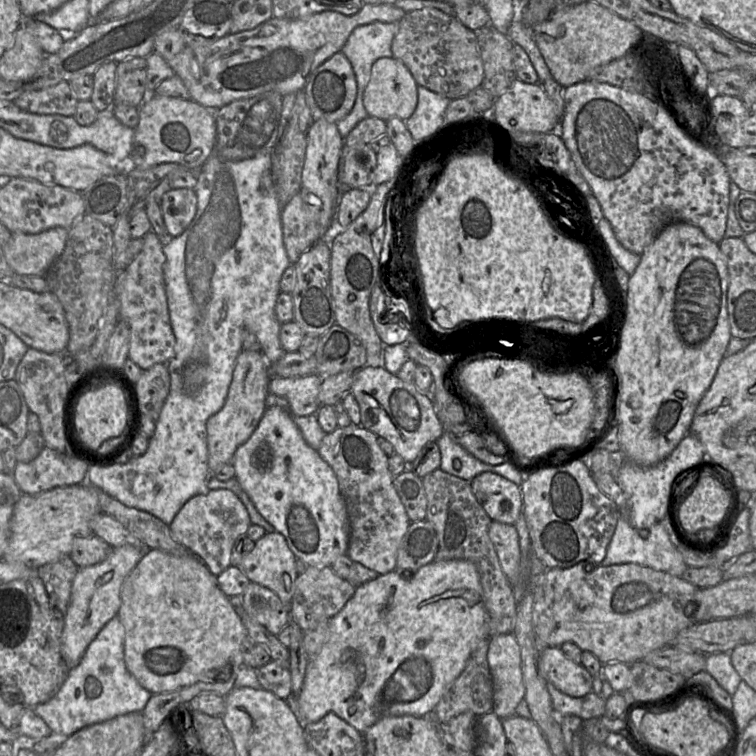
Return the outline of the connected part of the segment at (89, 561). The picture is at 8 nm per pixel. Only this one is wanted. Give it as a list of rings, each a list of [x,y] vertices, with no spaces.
[[[90,534],[74,539],[69,556],[78,568],[82,568],[104,561],[112,548],[96,535]]]

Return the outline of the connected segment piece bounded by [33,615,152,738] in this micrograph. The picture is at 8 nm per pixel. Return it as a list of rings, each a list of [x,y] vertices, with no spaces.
[[[116,615],[99,631],[79,664],[70,670],[59,691],[47,702],[33,707],[58,738],[67,738],[80,729],[116,716],[142,712],[152,696],[128,670],[124,656],[125,629]]]

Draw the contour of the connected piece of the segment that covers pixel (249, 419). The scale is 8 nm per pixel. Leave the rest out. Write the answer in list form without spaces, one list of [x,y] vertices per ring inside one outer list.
[[[243,350],[239,353],[224,406],[206,422],[208,467],[210,475],[231,460],[237,448],[245,443],[256,429],[265,409],[270,380],[268,363],[261,351]]]

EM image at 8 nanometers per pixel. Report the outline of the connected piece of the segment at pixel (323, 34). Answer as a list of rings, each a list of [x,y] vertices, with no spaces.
[[[378,4],[365,5],[351,16],[325,11],[303,19],[271,17],[251,30],[228,34],[211,44],[186,45],[180,53],[167,62],[188,89],[190,99],[210,110],[219,110],[235,100],[251,98],[269,91],[285,96],[304,89],[316,68],[335,53],[341,52],[356,27],[373,22],[398,23],[405,15],[406,12],[394,4]]]

